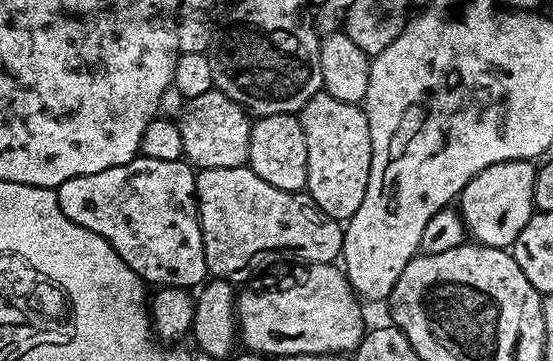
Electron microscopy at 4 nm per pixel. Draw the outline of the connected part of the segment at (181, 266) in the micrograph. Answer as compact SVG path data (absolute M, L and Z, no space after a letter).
M136 157L125 165L101 169L101 173L73 177L58 187L57 194L65 217L109 241L109 245L119 254L121 261L125 261L125 265L129 265L129 269L140 279L148 284L159 283L155 285L160 288L195 289L209 275L199 224L199 204L195 201L196 174L196 168L183 159L157 161Z

